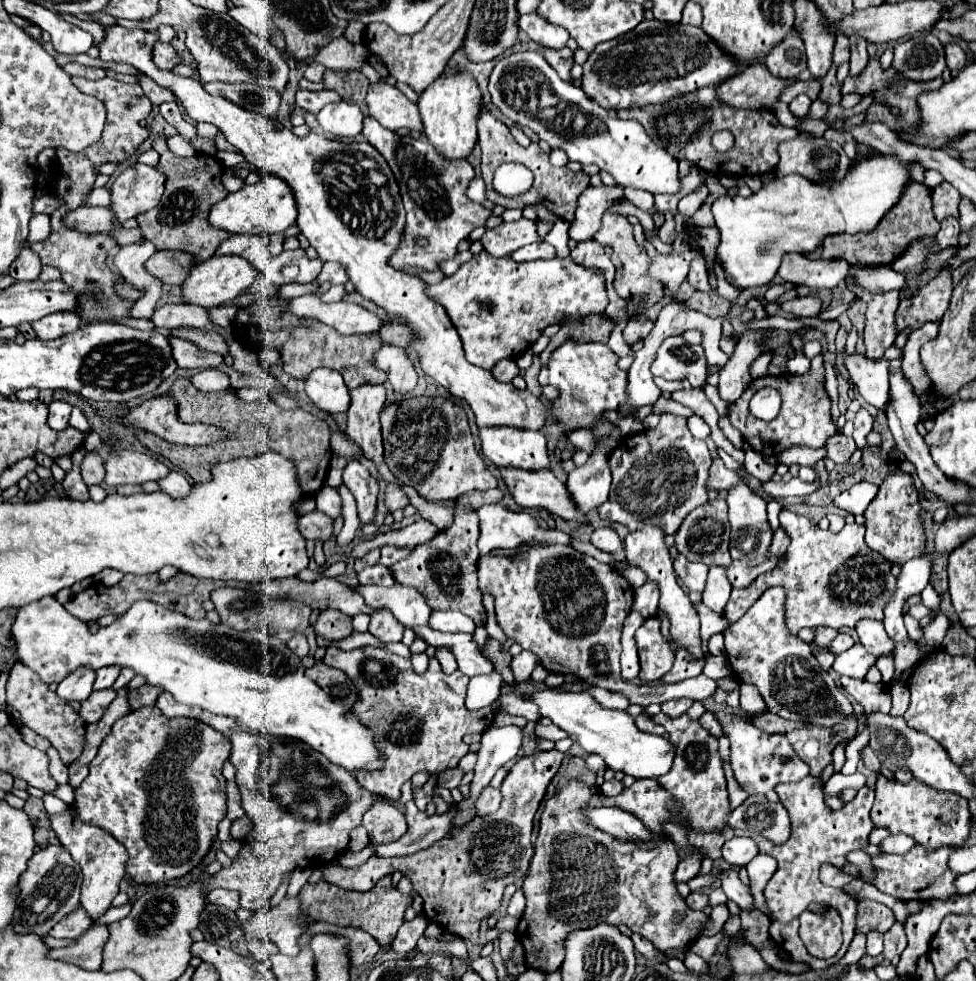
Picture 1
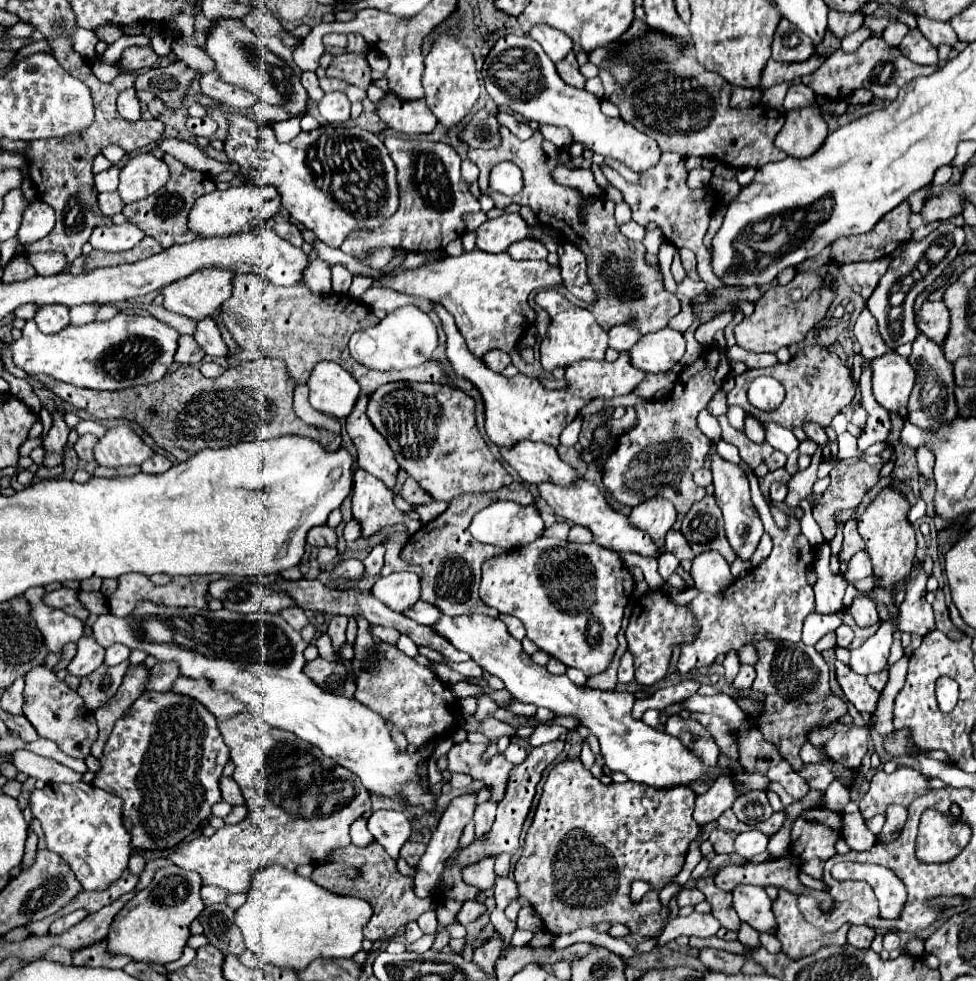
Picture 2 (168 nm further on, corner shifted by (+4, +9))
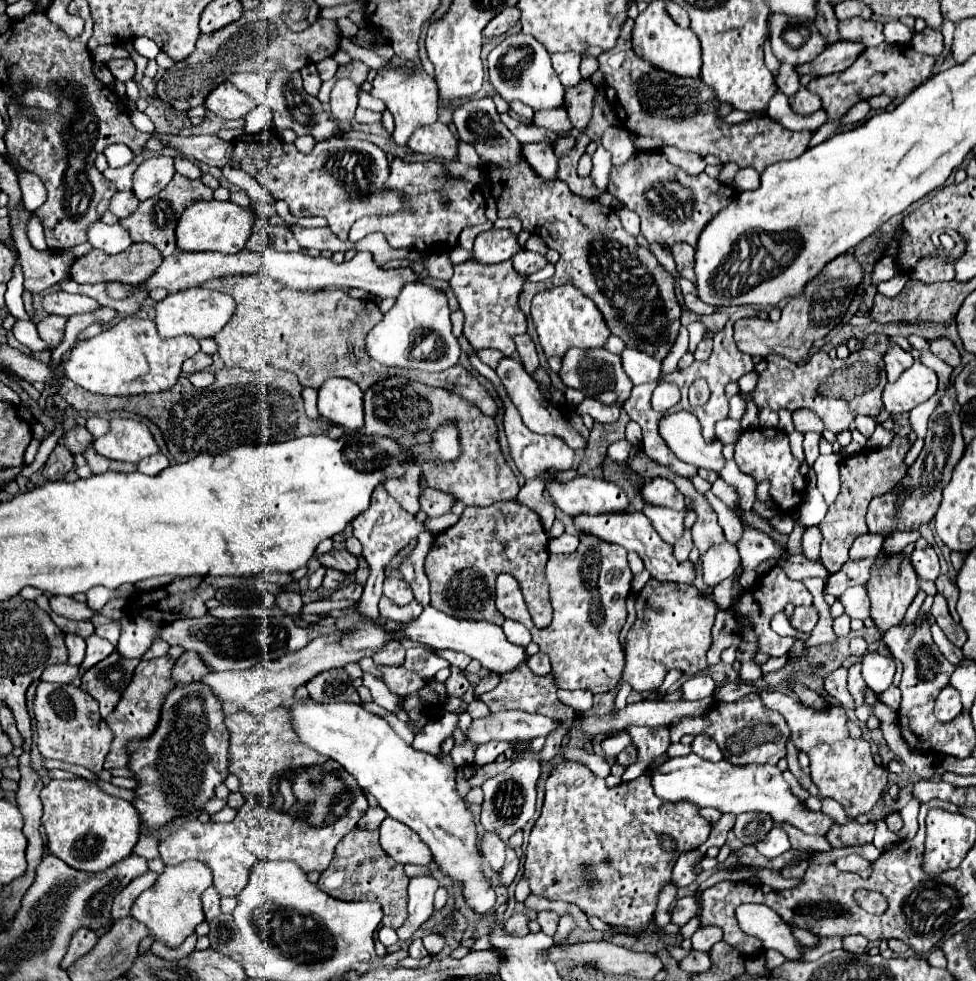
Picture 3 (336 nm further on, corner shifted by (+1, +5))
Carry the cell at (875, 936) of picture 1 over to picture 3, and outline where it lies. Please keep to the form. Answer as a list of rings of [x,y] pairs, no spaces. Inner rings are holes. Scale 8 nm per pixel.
[[[862,935],[844,937],[844,949],[850,951],[850,953],[864,953],[866,951],[866,945],[868,945],[868,939],[862,937]]]

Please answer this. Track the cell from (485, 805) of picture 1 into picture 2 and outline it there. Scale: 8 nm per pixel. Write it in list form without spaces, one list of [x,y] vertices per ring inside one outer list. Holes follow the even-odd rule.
[[[485,801],[485,803],[481,803],[481,805],[477,805],[477,809],[475,809],[475,837],[477,839],[485,839],[485,835],[489,833],[489,829],[491,829],[491,825],[493,825],[493,821],[495,821],[495,805],[493,803],[489,803],[489,801]]]

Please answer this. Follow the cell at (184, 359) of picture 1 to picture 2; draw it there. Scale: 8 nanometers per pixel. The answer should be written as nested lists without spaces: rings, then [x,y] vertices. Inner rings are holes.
[[[183,335],[179,339],[179,349],[175,353],[175,361],[181,365],[195,365],[199,361],[203,361],[205,351],[197,345],[197,341],[191,335]]]

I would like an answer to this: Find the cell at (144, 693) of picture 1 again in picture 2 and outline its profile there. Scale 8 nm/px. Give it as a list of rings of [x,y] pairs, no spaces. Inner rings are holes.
[[[175,661],[157,663],[151,669],[151,679],[147,683],[147,689],[149,691],[167,691],[173,687],[177,677],[179,677],[179,665]]]

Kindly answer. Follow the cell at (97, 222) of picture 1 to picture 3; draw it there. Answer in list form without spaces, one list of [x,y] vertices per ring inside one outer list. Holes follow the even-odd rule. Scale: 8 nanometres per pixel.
[[[126,191],[126,193],[114,193],[108,209],[110,209],[118,219],[124,219],[124,217],[128,217],[130,213],[136,211],[138,203],[140,203],[140,201],[134,197],[132,191]]]

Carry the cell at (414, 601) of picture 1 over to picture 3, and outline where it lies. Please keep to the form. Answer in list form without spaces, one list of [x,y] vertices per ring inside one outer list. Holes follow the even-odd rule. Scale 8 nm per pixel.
[[[388,577],[384,581],[384,595],[394,601],[396,605],[408,605],[414,601],[414,593],[412,593],[412,587],[402,581],[402,579],[392,579]]]

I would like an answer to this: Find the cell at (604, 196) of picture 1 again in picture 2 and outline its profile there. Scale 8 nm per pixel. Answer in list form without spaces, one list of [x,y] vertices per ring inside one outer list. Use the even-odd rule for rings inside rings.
[[[555,167],[551,171],[551,177],[557,179],[561,185],[577,187],[585,199],[593,201],[601,195],[601,189],[597,189],[597,183],[593,181],[591,169],[567,169],[567,167]]]

